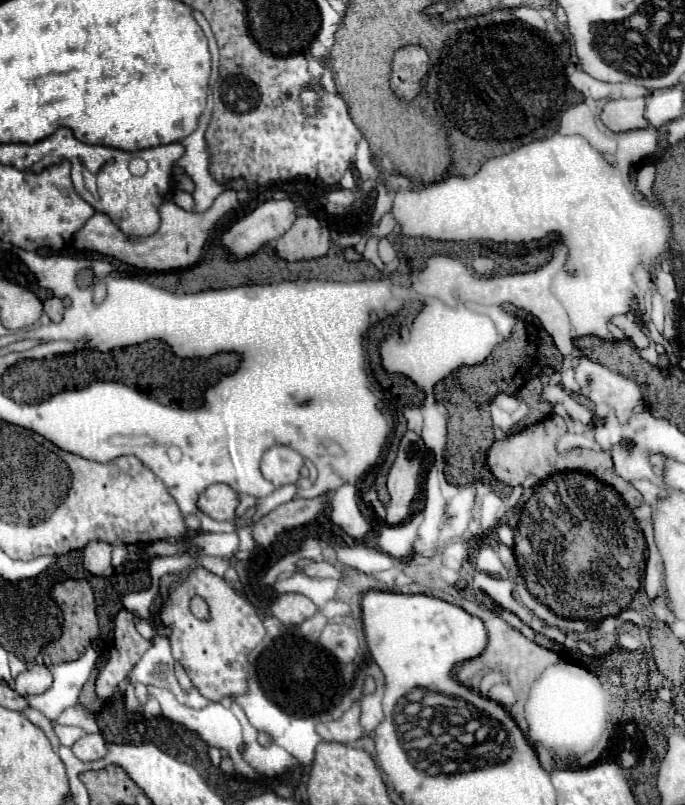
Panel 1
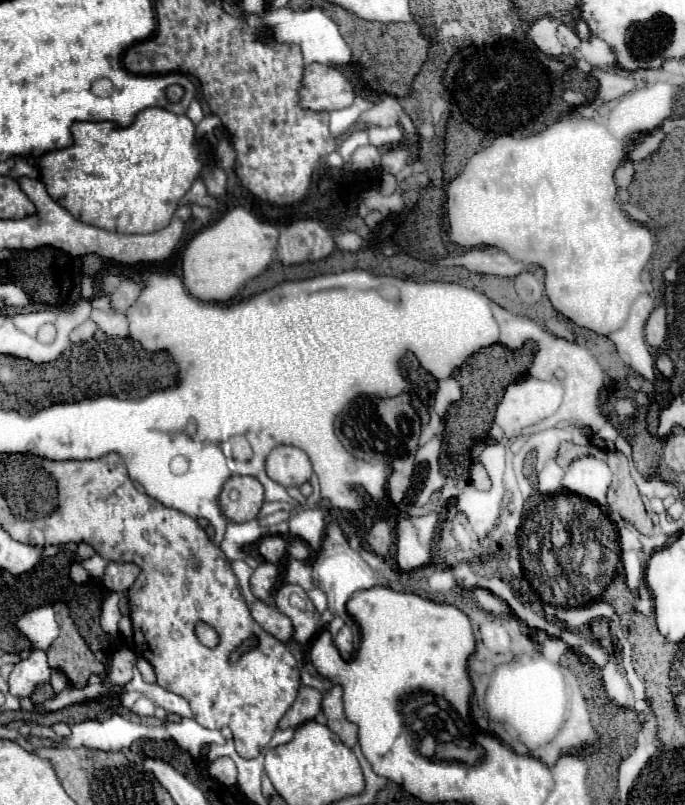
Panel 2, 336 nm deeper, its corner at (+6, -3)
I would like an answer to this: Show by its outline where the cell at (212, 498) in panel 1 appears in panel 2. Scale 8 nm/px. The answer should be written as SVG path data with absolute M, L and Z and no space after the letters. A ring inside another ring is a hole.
M230 477L218 497L218 505L226 519L246 523L256 519L264 503L264 489L254 477Z

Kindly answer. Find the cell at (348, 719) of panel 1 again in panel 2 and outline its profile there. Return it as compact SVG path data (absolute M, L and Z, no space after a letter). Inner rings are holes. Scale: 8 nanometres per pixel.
M302 685L298 691L296 701L292 703L292 707L286 711L286 715L280 721L280 729L288 729L288 727L300 727L306 721L316 719L320 711L320 691L314 687L306 687Z

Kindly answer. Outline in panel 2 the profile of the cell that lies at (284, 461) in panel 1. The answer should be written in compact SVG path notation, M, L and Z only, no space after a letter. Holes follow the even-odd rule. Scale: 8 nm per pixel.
M278 445L266 457L266 473L272 481L284 487L300 487L312 475L308 455L290 445Z

